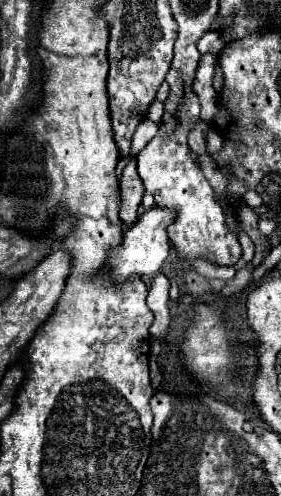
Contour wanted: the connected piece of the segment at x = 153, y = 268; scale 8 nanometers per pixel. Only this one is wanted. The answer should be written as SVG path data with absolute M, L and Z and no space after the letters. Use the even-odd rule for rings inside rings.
M157 206L143 212L143 216L125 232L123 242L109 252L107 272L113 276L113 280L127 280L135 274L153 276L159 272L159 268L165 262L169 248L171 248L169 236L165 232L165 228L169 226L169 220L173 220L173 212L165 212L163 208L157 208Z

